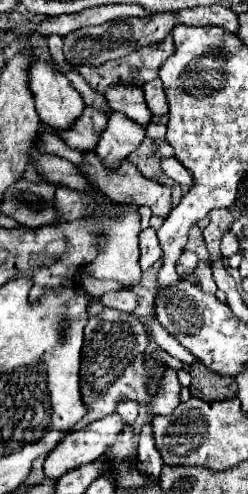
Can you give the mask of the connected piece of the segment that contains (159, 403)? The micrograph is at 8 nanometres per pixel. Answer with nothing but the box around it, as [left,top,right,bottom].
[64,307,180,435]

